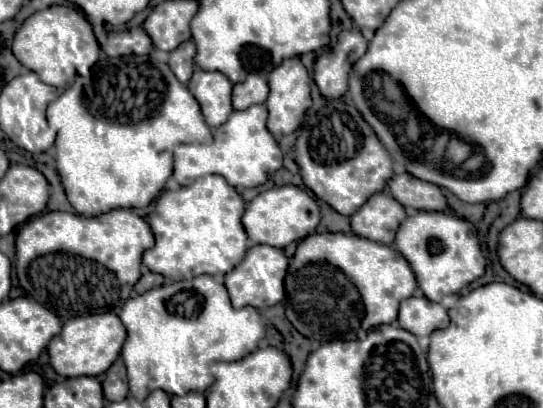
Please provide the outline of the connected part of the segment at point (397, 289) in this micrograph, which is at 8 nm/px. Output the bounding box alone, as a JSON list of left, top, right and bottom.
[286,233,416,341]

